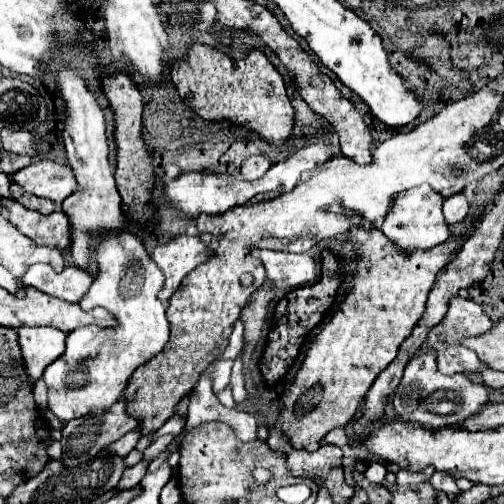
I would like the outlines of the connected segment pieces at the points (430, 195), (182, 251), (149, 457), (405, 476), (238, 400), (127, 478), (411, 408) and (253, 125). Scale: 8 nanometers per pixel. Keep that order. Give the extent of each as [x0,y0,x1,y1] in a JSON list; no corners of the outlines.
[[382,184,450,252],[152,234,212,304],[144,436,172,462],[396,468,434,488],[230,351,248,404],[114,462,146,492],[392,350,490,428],[172,44,294,148]]

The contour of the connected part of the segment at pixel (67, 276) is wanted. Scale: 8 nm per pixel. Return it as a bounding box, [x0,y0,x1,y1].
[22,264,92,302]

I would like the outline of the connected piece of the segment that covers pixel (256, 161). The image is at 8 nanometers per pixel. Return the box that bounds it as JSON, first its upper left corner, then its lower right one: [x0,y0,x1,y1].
[240,156,272,180]

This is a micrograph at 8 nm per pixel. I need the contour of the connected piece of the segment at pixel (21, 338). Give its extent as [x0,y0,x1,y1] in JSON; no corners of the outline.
[18,328,66,384]

